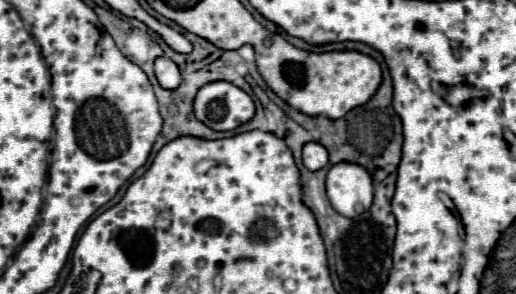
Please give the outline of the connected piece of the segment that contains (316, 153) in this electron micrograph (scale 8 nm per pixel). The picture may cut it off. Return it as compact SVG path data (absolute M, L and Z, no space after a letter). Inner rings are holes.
M309 141L303 147L303 163L311 171L323 169L327 165L327 149L321 143L317 143L317 141Z

